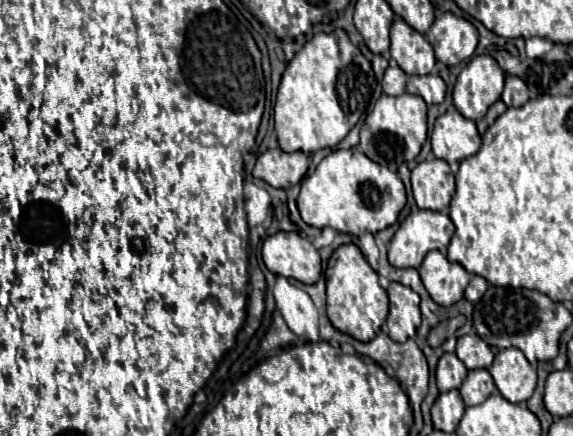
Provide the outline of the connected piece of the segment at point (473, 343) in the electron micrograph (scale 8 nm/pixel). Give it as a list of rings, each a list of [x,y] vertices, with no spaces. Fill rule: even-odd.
[[[468,334],[468,336],[458,338],[456,356],[466,364],[468,370],[490,368],[492,358],[494,358],[490,346],[478,334]]]

